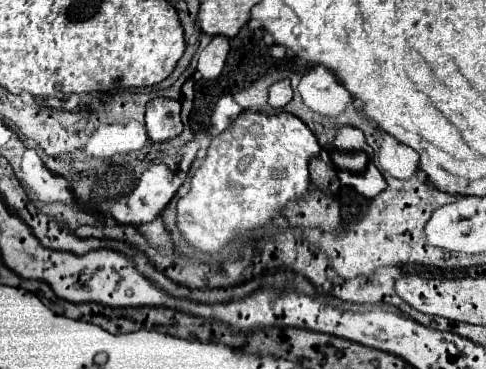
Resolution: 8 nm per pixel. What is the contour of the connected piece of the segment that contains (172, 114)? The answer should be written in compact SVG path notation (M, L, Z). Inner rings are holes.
M155 98L147 104L145 114L145 126L151 142L165 142L181 134L181 102L179 100L167 100L167 98Z

